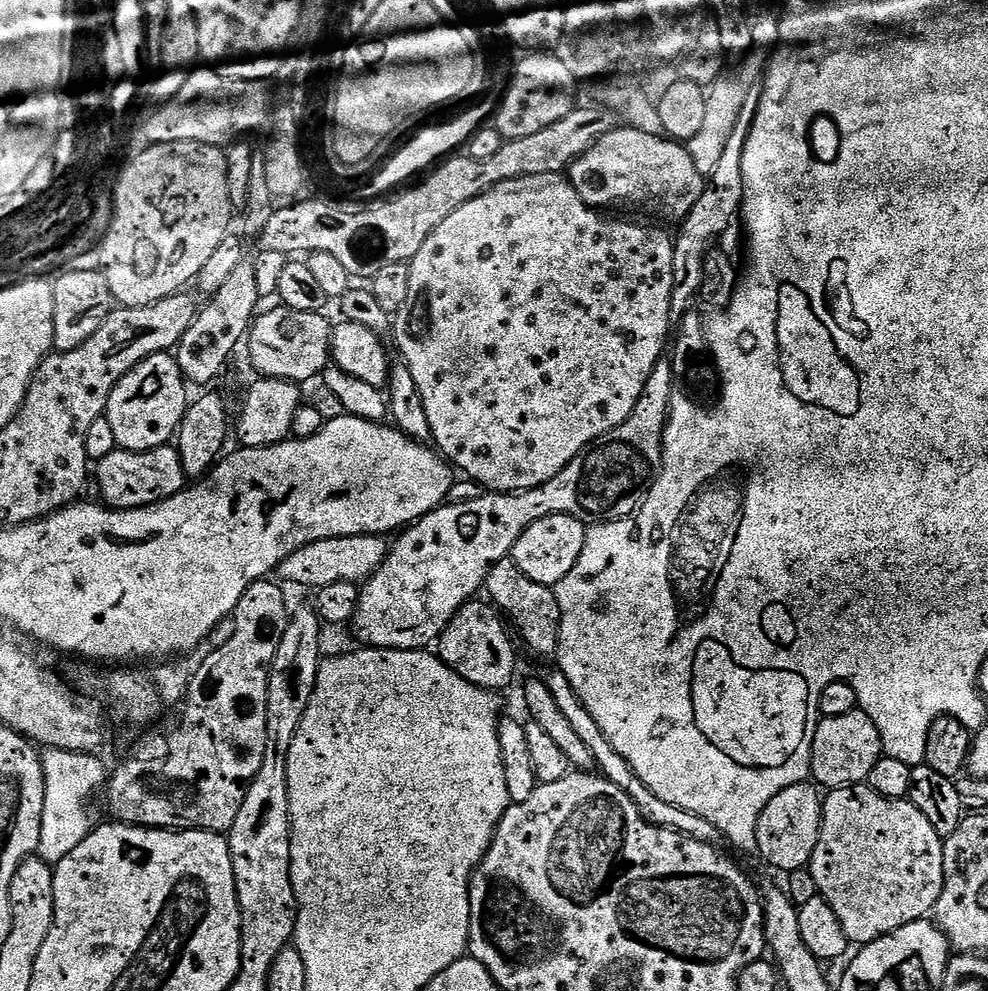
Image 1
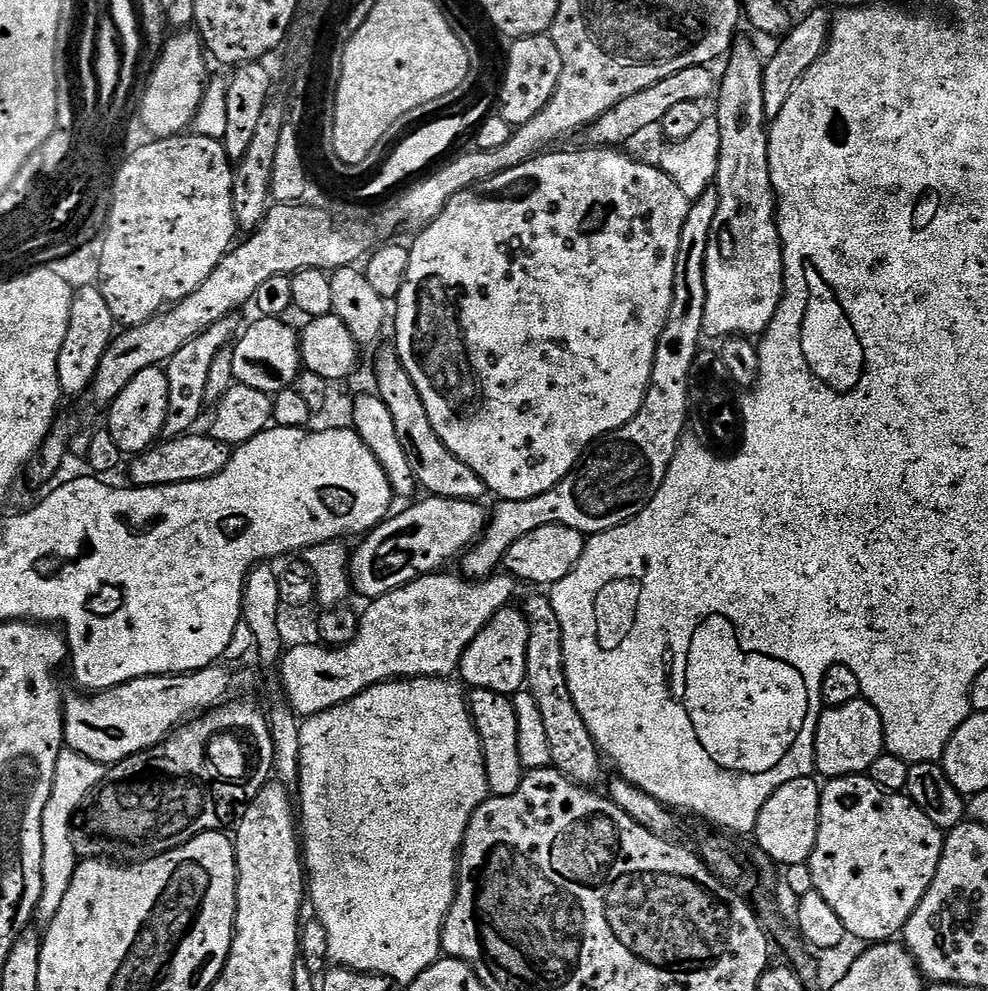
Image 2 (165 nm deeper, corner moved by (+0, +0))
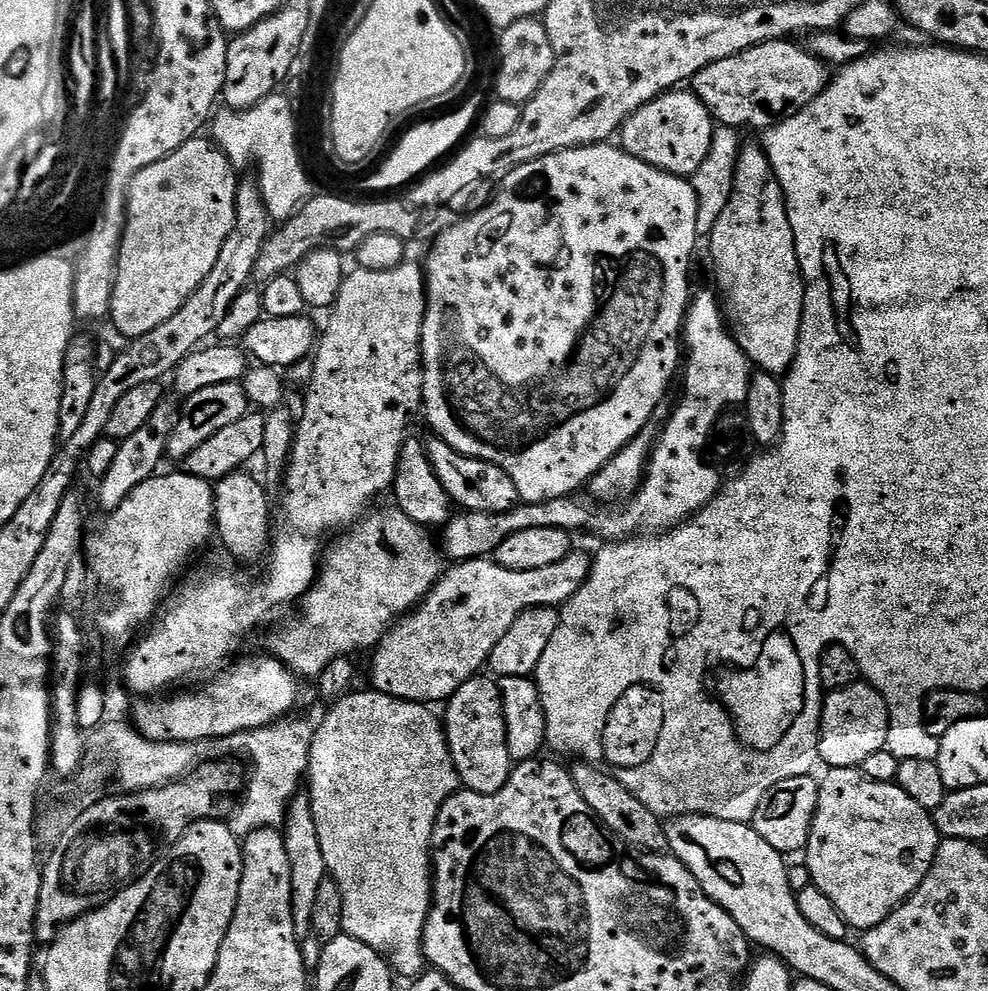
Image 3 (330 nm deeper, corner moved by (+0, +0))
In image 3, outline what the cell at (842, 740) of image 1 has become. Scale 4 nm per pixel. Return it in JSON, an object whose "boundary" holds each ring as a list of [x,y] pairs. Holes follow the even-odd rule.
{"boundary":[[[857,682],[824,697],[820,709],[820,759],[828,768],[860,768],[870,758],[888,747],[888,707],[877,688],[867,682]]]}

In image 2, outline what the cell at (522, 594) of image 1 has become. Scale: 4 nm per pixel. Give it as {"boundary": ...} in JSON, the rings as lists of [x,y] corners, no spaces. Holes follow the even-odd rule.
{"boundary":[[[551,595],[528,596],[522,603],[522,611],[528,623],[528,645],[526,646],[527,692],[538,702],[538,711],[542,713],[542,723],[546,725],[546,738],[550,741],[551,767],[564,775],[567,780],[579,788],[592,788],[600,780],[600,760],[602,753],[596,747],[594,738],[570,694],[570,686],[564,669],[564,651],[562,650],[562,626],[558,614],[554,614]]]}

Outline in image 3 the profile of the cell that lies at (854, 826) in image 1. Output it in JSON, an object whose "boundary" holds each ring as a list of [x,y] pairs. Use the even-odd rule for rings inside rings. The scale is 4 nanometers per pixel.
{"boundary":[[[828,768],[825,773],[824,780],[822,776],[819,781],[818,806],[816,807],[814,822],[808,839],[806,865],[812,875],[812,884],[818,890],[822,890],[822,894],[826,894],[826,898],[830,898],[830,902],[834,902],[834,906],[838,906],[838,914],[842,914],[842,918],[848,923],[849,929],[867,930],[881,924],[894,909],[899,908],[908,897],[915,894],[916,887],[921,884],[932,868],[942,837],[936,830],[933,813],[929,809],[918,806],[918,802],[914,802],[914,798],[910,798],[910,794],[906,794],[906,790],[902,790],[899,784],[895,782],[891,784],[874,782],[870,778],[866,778],[860,768]]]}

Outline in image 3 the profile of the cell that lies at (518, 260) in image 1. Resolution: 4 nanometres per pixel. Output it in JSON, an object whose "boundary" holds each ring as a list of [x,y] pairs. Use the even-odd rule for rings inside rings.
{"boundary":[[[612,142],[586,144],[583,148],[567,148],[518,166],[510,174],[511,179],[528,180],[544,172],[548,179],[544,196],[536,196],[533,200],[528,196],[500,196],[469,220],[461,224],[449,223],[435,237],[426,263],[428,305],[420,335],[420,358],[424,361],[423,415],[428,415],[431,431],[456,452],[506,470],[506,474],[514,478],[514,486],[518,486],[520,499],[526,504],[579,493],[576,491],[579,488],[581,491],[602,466],[611,462],[614,454],[621,452],[637,434],[649,427],[648,419],[663,402],[682,364],[682,329],[690,303],[688,267],[698,243],[698,194],[694,194],[691,179],[663,172],[620,148],[615,148]]]}

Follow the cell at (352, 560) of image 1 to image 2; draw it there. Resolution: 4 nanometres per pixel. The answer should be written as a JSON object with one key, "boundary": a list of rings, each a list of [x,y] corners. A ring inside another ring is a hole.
{"boundary":[[[429,495],[423,499],[404,506],[400,513],[389,515],[357,543],[361,544],[356,552],[354,548],[348,562],[351,587],[356,592],[375,598],[390,594],[390,590],[398,590],[419,576],[439,573],[443,564],[450,563],[455,556],[463,557],[484,535],[490,516],[487,511],[484,513],[483,503]]]}

